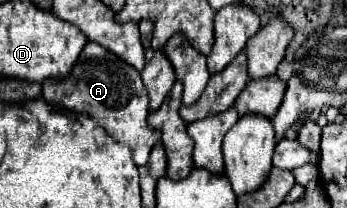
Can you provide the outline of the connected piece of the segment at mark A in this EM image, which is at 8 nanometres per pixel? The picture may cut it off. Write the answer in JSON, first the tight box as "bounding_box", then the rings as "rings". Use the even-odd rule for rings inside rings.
{"bounding_box":[42,43,160,165],"rings":[[[86,43],[72,73],[62,81],[44,81],[42,97],[48,103],[58,103],[70,111],[84,113],[106,129],[106,133],[132,149],[134,163],[146,165],[152,147],[160,141],[160,131],[148,127],[148,93],[140,79],[140,73],[126,65],[122,59],[100,47],[98,43]]]}

